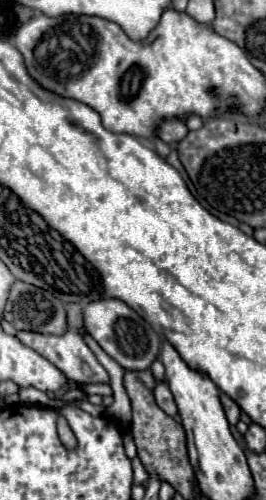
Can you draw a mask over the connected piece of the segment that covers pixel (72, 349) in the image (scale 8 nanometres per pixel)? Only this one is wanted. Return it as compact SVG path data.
M67 329L65 335L45 335L19 331L17 339L59 367L71 381L77 383L109 383L107 371L97 361L77 331Z

